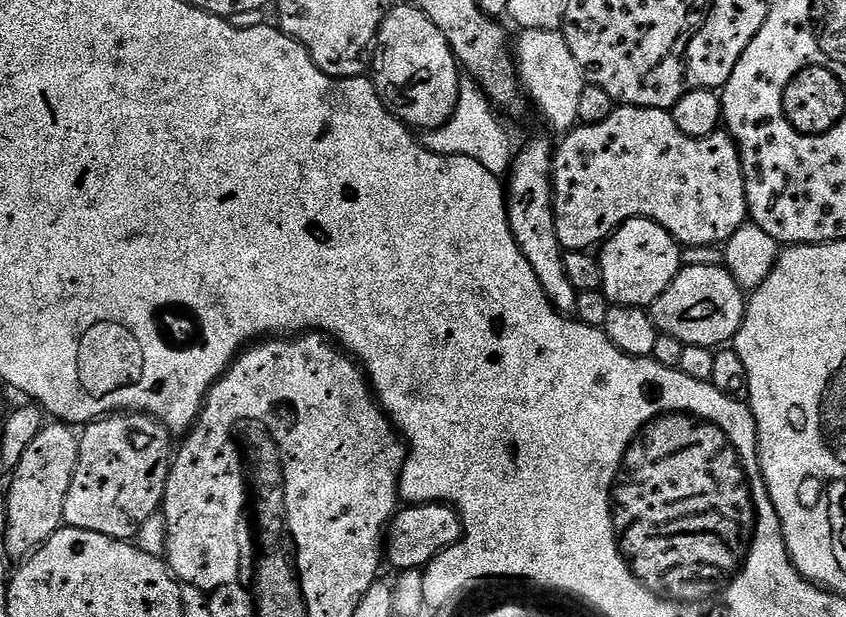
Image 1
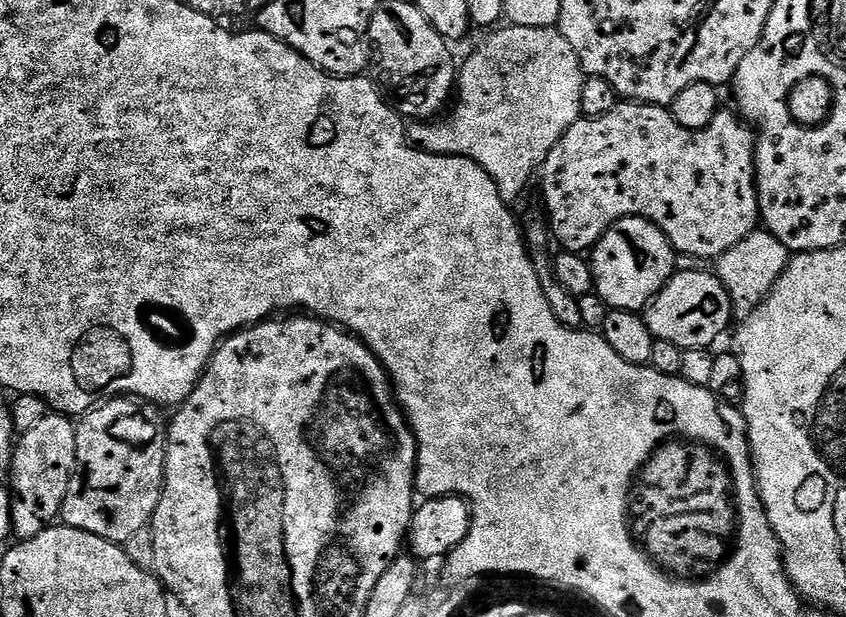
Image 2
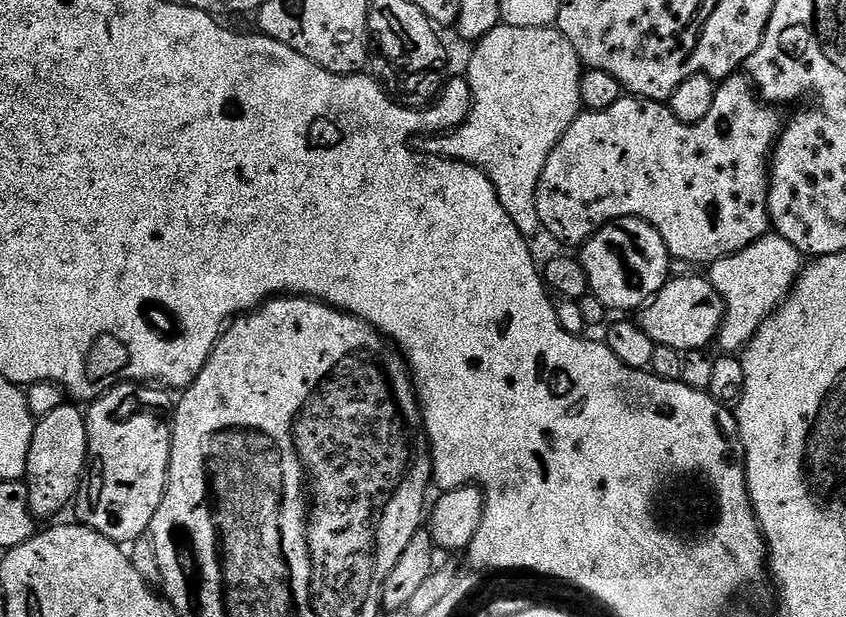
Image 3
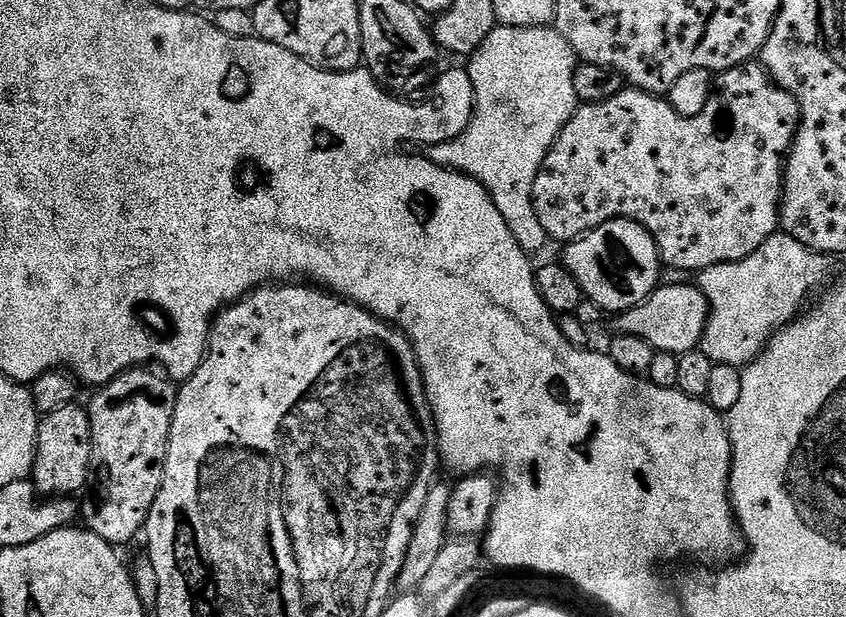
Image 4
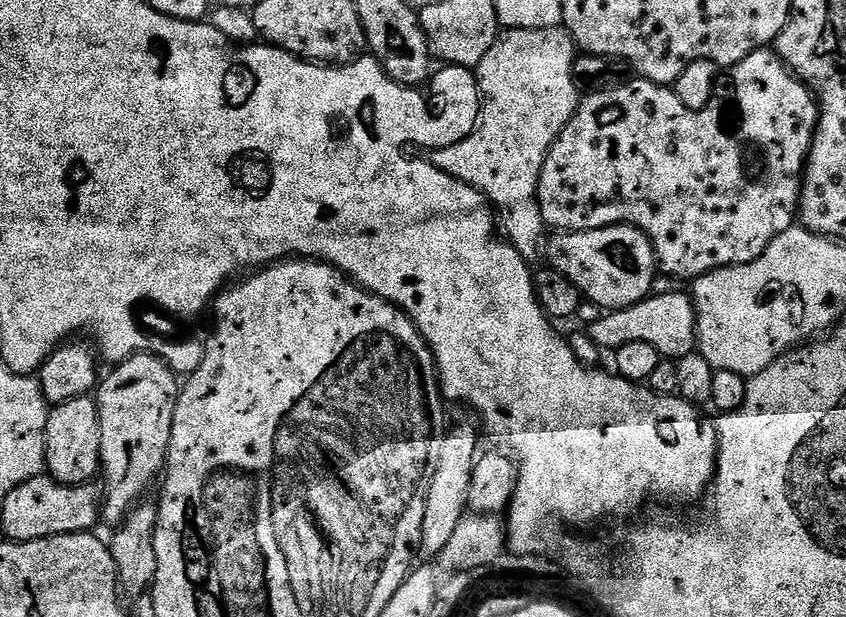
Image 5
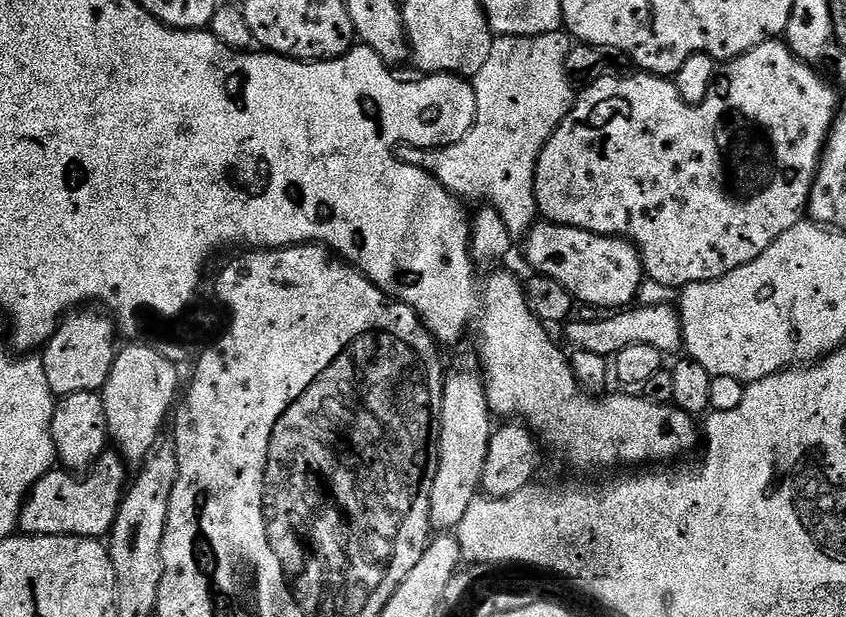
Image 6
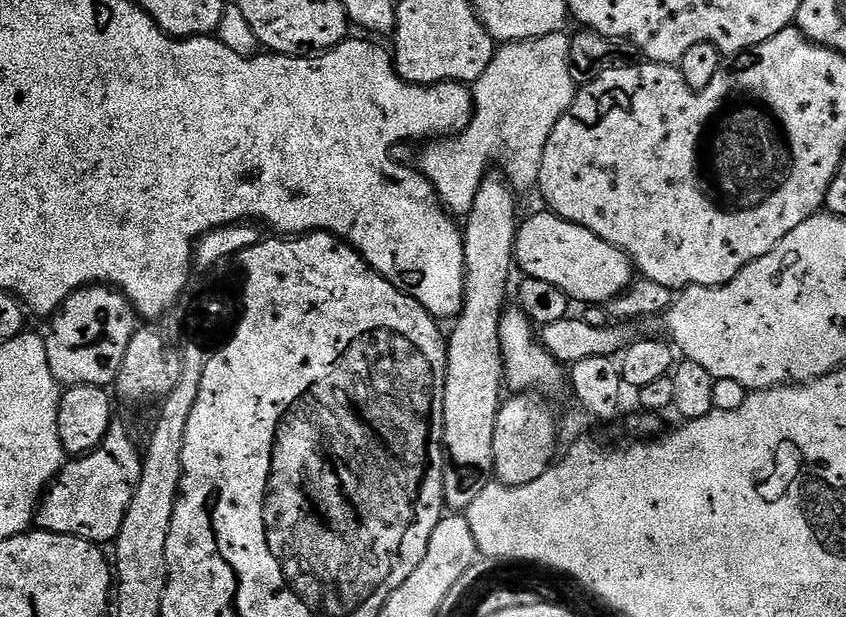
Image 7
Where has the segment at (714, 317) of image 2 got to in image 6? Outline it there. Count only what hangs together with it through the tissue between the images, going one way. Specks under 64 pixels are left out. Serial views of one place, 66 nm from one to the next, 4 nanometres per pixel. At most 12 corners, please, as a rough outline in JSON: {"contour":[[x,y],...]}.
{"contour":[[648,304],[563,329],[577,352],[683,349],[680,313]]}

